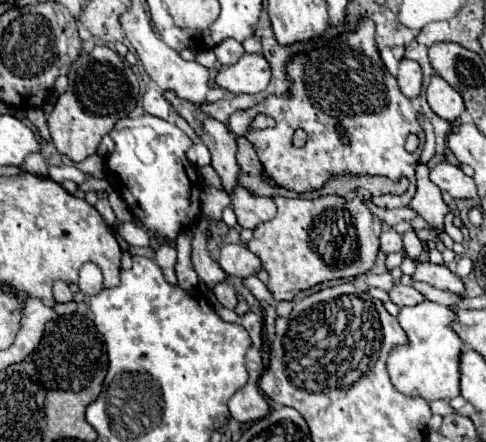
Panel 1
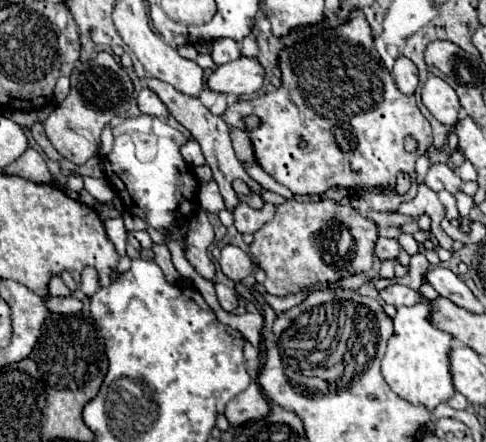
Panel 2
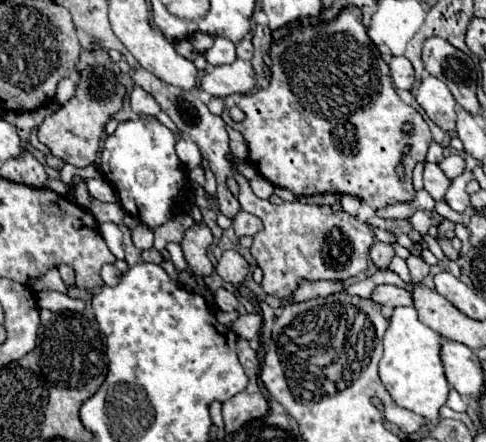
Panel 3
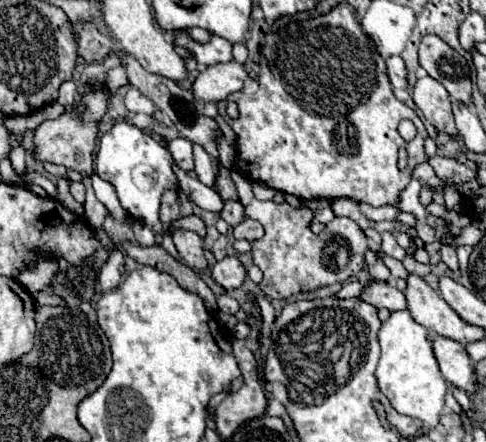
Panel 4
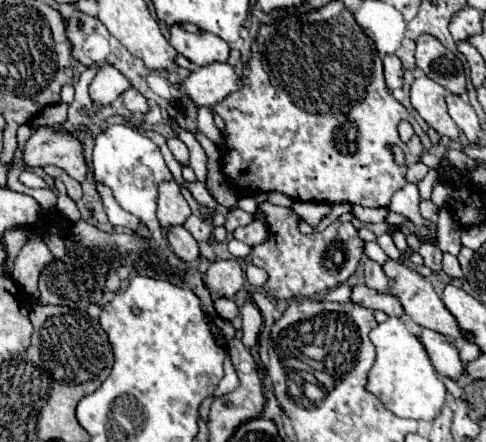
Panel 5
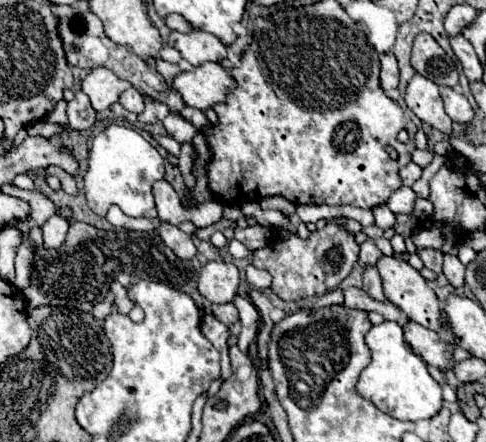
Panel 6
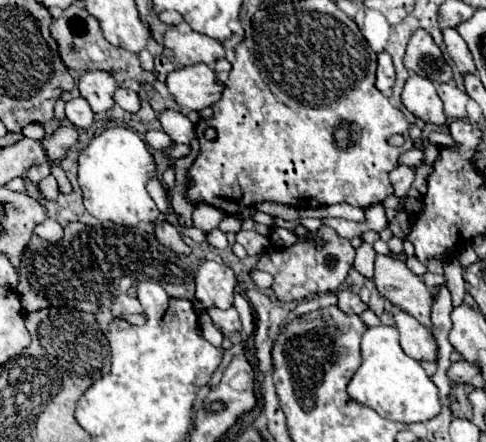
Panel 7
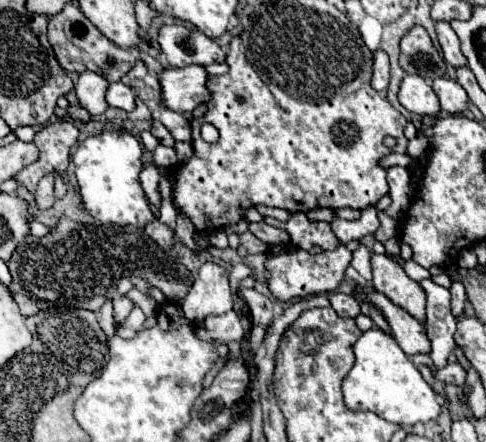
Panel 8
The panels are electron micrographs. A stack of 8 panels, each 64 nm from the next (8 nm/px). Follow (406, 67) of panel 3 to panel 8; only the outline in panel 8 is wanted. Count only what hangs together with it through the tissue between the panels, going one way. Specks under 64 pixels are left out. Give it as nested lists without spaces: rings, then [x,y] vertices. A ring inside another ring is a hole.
[[[378,50],[374,54],[374,76],[372,76],[372,88],[378,90],[380,94],[386,92],[390,84],[390,62],[388,54],[384,50]]]

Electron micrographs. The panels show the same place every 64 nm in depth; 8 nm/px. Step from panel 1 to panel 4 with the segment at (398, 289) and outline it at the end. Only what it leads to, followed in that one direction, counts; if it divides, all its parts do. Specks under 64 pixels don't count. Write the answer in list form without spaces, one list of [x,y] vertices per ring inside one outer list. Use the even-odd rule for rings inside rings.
[[[380,282],[370,284],[360,298],[376,308],[388,308],[390,312],[406,308],[404,294],[396,286],[390,286],[390,284],[380,284]]]

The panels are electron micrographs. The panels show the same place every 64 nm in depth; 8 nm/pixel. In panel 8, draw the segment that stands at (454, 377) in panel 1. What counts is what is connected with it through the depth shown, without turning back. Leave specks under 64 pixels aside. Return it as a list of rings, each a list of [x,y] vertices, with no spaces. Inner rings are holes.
[[[374,326],[358,338],[358,342],[354,344],[354,352],[356,364],[342,384],[348,408],[376,412],[380,418],[400,426],[412,426],[416,422],[428,422],[438,418],[440,404],[436,400],[436,392],[422,378],[420,370],[412,364],[412,360],[402,352],[392,334],[382,332]]]

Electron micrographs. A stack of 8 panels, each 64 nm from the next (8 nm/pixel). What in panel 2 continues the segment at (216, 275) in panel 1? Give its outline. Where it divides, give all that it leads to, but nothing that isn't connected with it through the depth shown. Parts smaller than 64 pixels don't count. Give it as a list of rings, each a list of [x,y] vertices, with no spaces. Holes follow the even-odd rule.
[[[198,210],[190,224],[188,224],[188,238],[186,238],[186,260],[194,266],[194,270],[206,278],[214,280],[216,278],[216,266],[208,256],[208,246],[214,240],[212,226],[206,218],[204,210]]]

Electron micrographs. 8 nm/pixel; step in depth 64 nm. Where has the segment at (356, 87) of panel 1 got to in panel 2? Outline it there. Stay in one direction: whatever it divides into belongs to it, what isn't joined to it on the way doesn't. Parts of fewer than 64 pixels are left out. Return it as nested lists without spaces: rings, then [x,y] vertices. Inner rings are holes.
[[[352,10],[350,20],[338,28],[324,30],[310,38],[304,44],[296,44],[294,48],[286,48],[280,52],[280,72],[282,72],[282,86],[274,92],[258,96],[256,100],[248,102],[232,102],[228,104],[226,112],[222,114],[224,122],[230,128],[246,130],[242,114],[256,114],[262,118],[262,126],[248,132],[254,144],[256,162],[280,184],[292,190],[292,194],[322,194],[330,186],[392,186],[396,184],[398,172],[406,172],[412,178],[410,192],[404,196],[398,194],[372,194],[360,190],[362,196],[371,208],[380,212],[394,212],[402,202],[408,202],[416,196],[416,170],[414,162],[424,150],[432,146],[432,132],[430,122],[422,116],[416,104],[408,100],[398,88],[394,88],[394,80],[386,70],[384,62],[380,60],[380,76],[378,76],[378,62],[376,62],[376,48],[370,24],[360,10]],[[414,136],[418,140],[418,150],[408,154],[404,150],[404,138]]]

